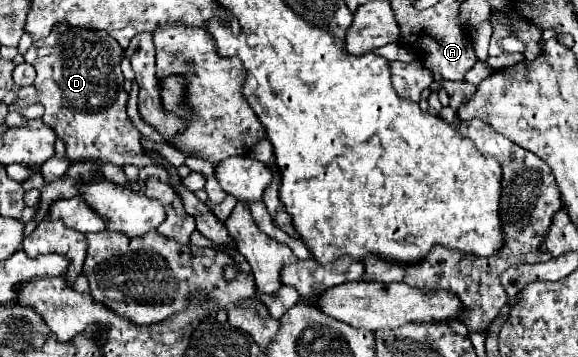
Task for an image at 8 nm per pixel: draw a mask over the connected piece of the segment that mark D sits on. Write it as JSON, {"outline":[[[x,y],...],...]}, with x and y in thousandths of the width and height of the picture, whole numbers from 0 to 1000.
{"outline":[[[92,76],[85,104],[67,109],[43,148],[43,171],[61,188],[61,249],[67,289],[78,300],[74,345],[95,361],[99,384],[116,412],[116,440],[164,445],[196,462],[272,462],[261,440],[244,429],[240,367],[220,328],[220,277],[213,255],[209,176],[213,137],[182,87],[154,87],[140,76]]]}

